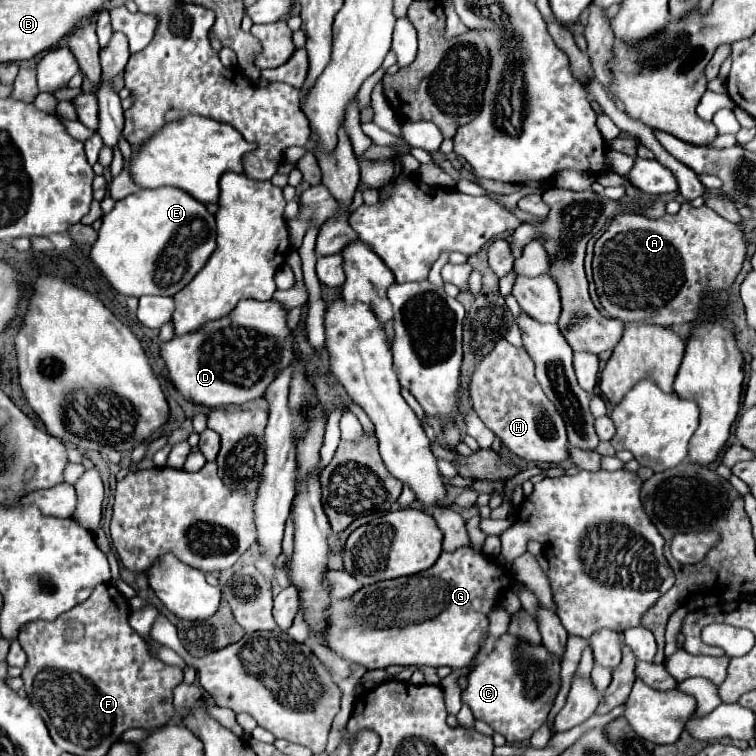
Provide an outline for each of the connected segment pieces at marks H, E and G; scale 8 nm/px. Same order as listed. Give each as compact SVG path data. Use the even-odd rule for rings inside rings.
M500 339L476 367L470 383L470 399L478 417L518 457L532 463L552 465L568 459L564 419L536 381L534 361L524 347L514 347L506 339Z
M174 187L142 189L120 201L102 217L90 259L126 297L176 295L206 265L216 249L216 223L208 209L188 193Z
M460 547L456 549L454 553L442 553L438 557L438 561L426 569L426 571L420 571L416 575L410 575L410 577L400 577L400 579L390 579L390 581L378 581L374 585L368 585L368 587L362 587L358 589L352 597L348 599L340 599L340 601L334 601L328 609L328 623L330 623L330 629L326 629L324 633L324 643L326 647L330 647L338 657L346 659L346 661L352 661L356 665L362 665L366 669L386 669L390 665L402 665L402 667L408 667L408 665L430 665L430 667L442 667L442 665L448 665L452 669L458 669L458 667L464 667L468 665L476 651L478 651L478 645L480 645L480 639L484 637L484 633L488 631L488 613L490 609L496 605L496 597L500 595L500 589L508 587L510 585L510 575L500 569L500 565L488 557L484 557L482 553L474 553L470 547Z

